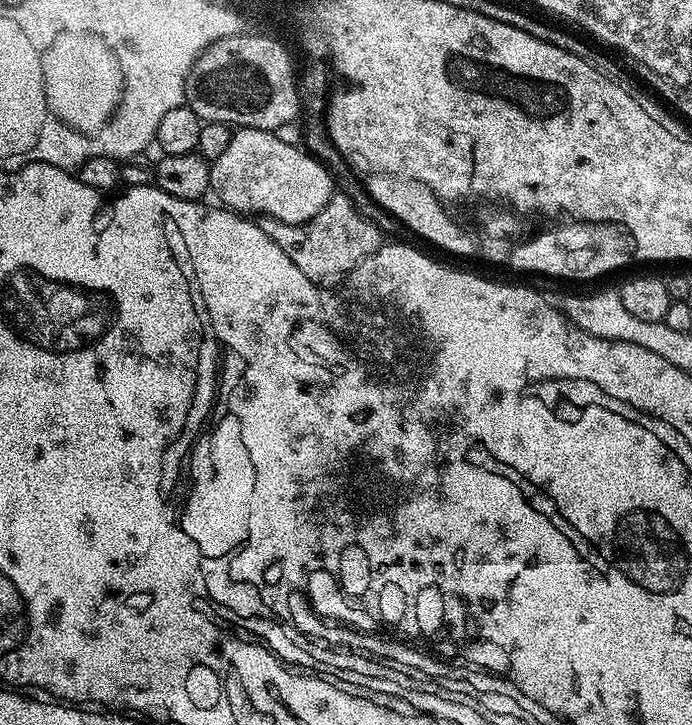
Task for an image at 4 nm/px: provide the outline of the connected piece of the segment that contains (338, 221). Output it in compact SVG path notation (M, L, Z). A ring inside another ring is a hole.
M339 190L333 191L326 207L304 224L282 222L269 216L260 216L258 223L262 234L266 234L266 238L270 238L270 242L274 242L274 246L278 246L278 250L282 250L282 254L286 254L286 258L314 282L339 281L347 277L363 260L370 258L370 254L378 251L382 243L380 229Z

